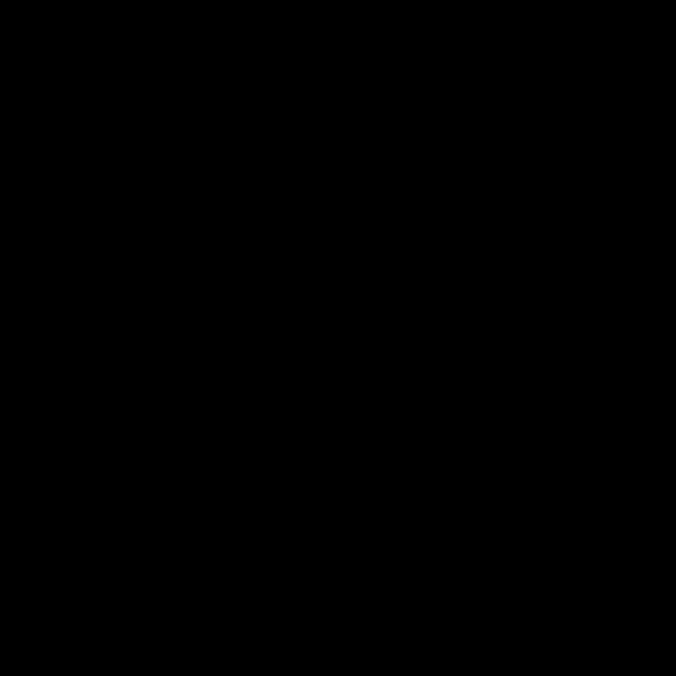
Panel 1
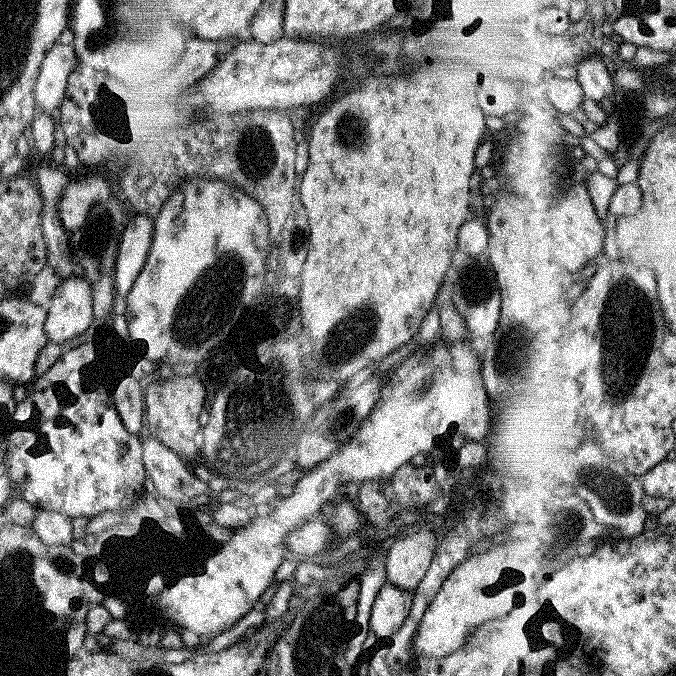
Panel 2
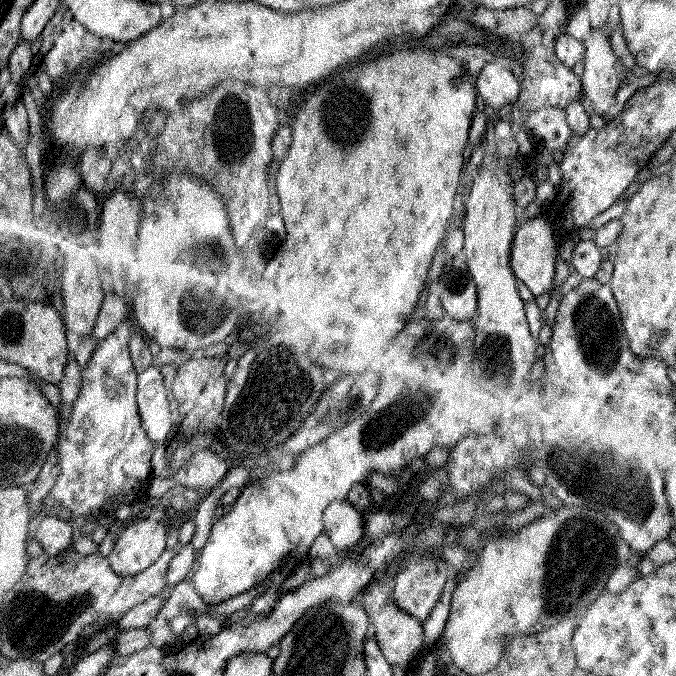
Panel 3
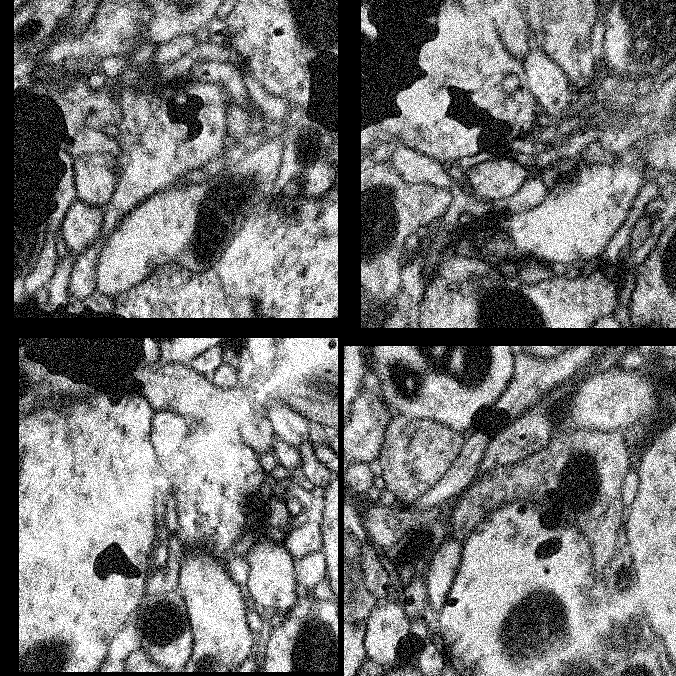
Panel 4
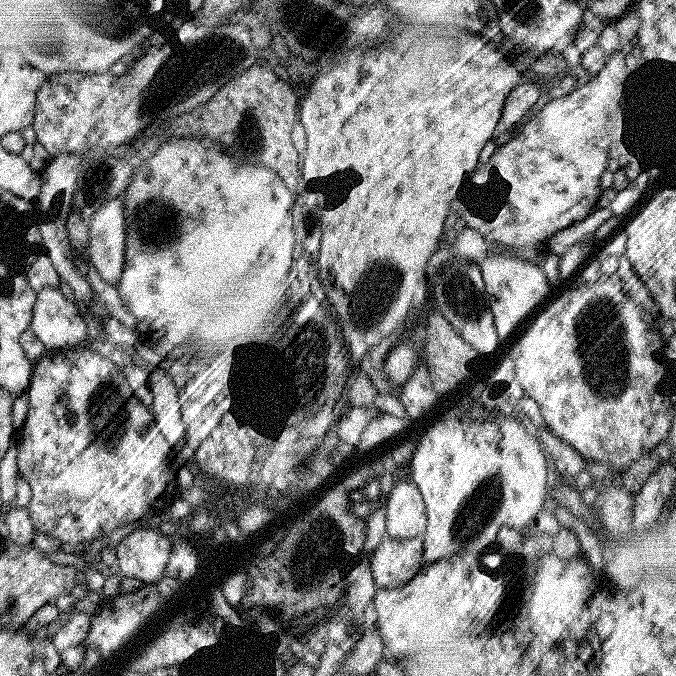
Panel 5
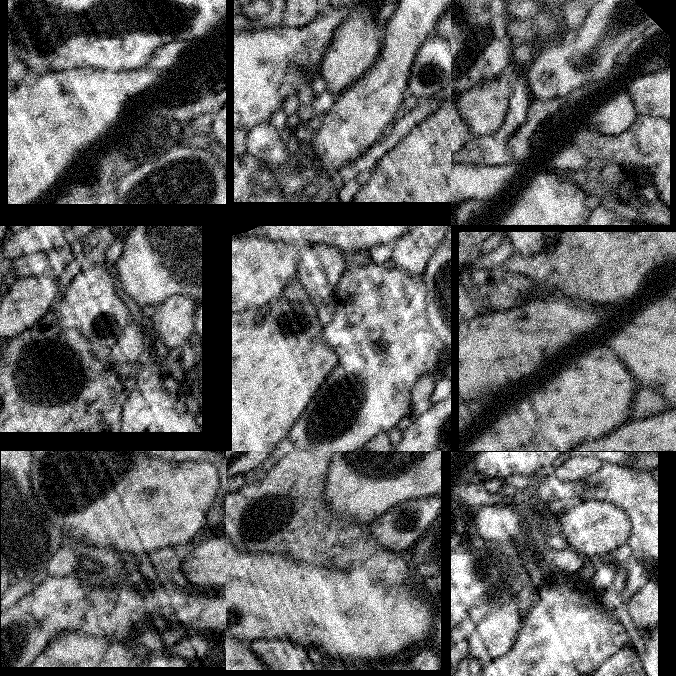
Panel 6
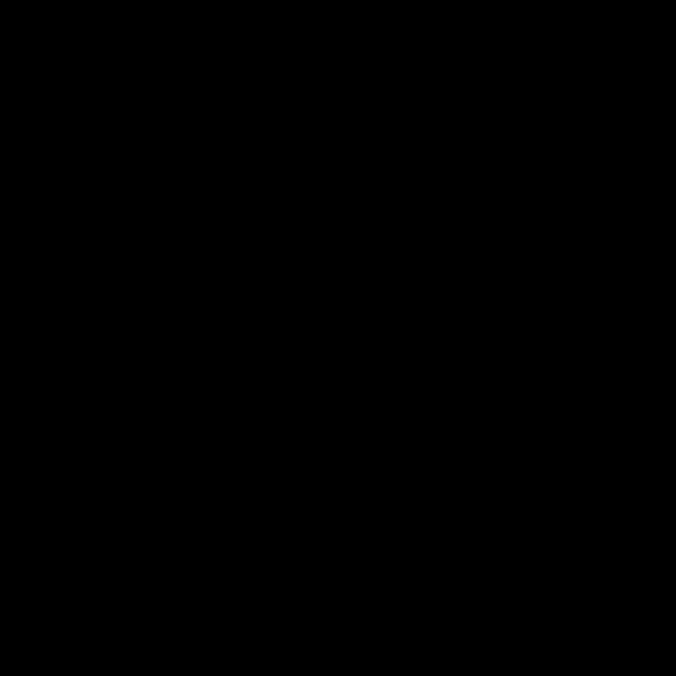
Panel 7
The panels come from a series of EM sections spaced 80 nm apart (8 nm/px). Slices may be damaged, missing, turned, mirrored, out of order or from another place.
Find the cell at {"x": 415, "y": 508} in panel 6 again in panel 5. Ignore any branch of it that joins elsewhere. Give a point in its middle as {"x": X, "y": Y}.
{"x": 107, "y": 248}

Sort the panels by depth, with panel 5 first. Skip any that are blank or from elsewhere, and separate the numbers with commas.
5, 4, 2, 3, 6

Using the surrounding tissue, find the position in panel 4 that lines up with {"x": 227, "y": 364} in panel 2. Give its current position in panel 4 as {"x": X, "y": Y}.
{"x": 587, "y": 670}

